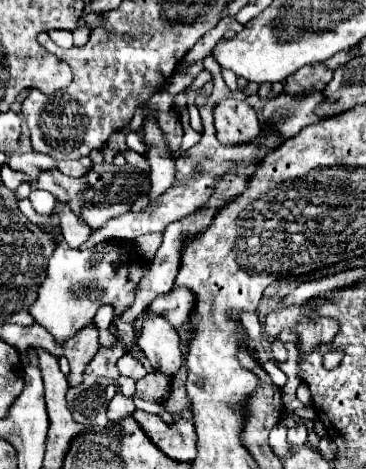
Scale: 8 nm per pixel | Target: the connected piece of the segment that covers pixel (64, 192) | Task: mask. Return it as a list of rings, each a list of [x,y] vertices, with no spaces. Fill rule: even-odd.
[[[50,168],[50,170],[40,172],[40,176],[38,176],[36,182],[38,182],[40,190],[50,192],[56,200],[70,204],[70,208],[76,214],[80,214],[82,200],[78,198],[78,194],[82,194],[82,190],[90,188],[88,182],[86,182],[86,178],[70,178],[70,176],[64,176],[60,170]]]

